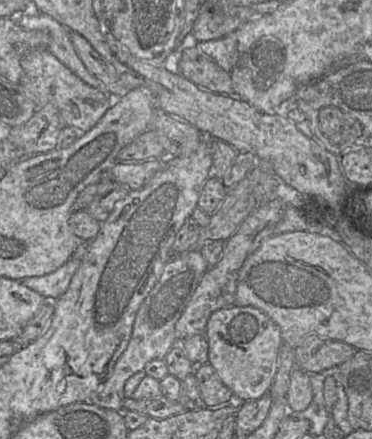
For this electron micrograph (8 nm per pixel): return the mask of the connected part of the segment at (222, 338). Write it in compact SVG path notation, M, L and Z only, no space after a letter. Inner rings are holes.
M230 306L211 314L205 334L208 339L208 362L234 397L246 402L268 394L278 365L282 342L278 326L260 309Z

